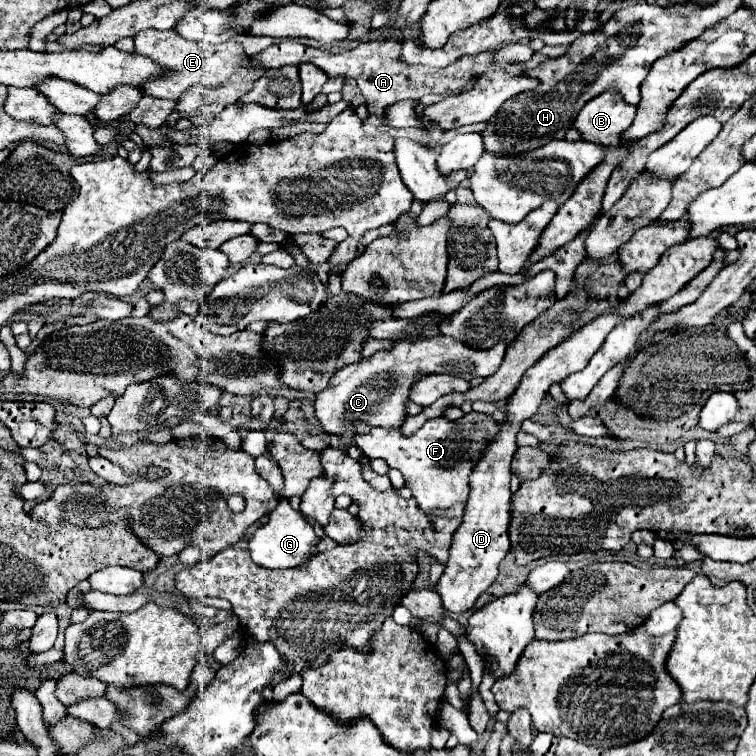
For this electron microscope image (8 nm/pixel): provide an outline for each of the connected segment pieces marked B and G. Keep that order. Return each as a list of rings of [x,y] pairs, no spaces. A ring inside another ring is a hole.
[[[604,92],[604,96],[596,96],[596,100],[590,100],[580,110],[580,114],[574,120],[574,128],[580,132],[582,140],[588,140],[600,146],[618,146],[624,128],[632,124],[634,116],[636,116],[636,106],[624,104],[624,100],[620,100],[620,96],[616,96],[614,92]]]
[[[282,498],[282,502],[278,502],[278,506],[270,512],[270,522],[254,532],[252,540],[248,542],[248,550],[252,560],[264,568],[294,568],[318,554],[318,542],[320,538],[316,536],[314,528],[302,518],[300,512],[290,506],[286,498]]]

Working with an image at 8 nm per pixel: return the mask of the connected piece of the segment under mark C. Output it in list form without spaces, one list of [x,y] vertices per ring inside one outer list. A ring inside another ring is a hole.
[[[438,334],[434,338],[416,338],[416,340],[396,340],[390,350],[380,350],[370,358],[362,358],[354,364],[342,366],[334,372],[326,390],[318,392],[314,398],[314,416],[324,434],[336,436],[358,436],[360,428],[376,428],[384,426],[388,430],[396,430],[404,424],[406,404],[410,400],[412,384],[426,374],[452,374],[464,380],[472,380],[472,376],[488,378],[492,376],[508,350],[510,342],[502,336],[498,344],[488,350],[470,348],[452,340],[450,336]]]

